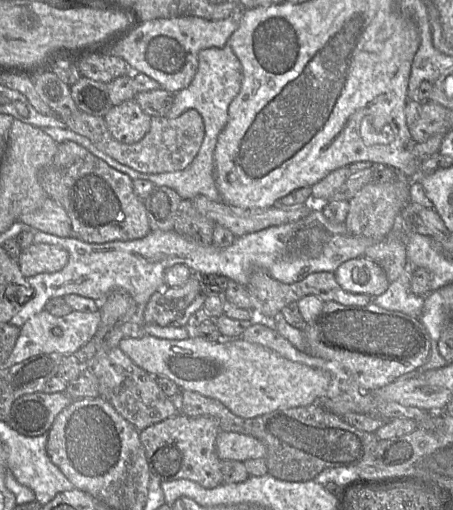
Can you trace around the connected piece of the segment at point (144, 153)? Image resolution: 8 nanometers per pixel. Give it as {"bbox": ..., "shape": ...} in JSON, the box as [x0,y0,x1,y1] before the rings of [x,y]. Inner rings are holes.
{"bbox":[47,109,204,174],"shape":[[[189,109],[189,110],[185,111],[185,112],[183,112],[180,116],[178,116],[178,117],[176,117],[176,118],[173,118],[173,119],[172,119],[172,118],[165,117],[165,116],[153,116],[153,117],[151,117],[151,125],[150,125],[149,131],[145,134],[145,136],[144,136],[141,140],[139,140],[139,141],[137,141],[137,142],[135,142],[135,143],[132,143],[132,144],[124,144],[124,143],[121,143],[121,142],[117,141],[116,139],[114,139],[113,136],[111,135],[111,133],[109,132],[109,130],[108,130],[108,128],[107,128],[107,126],[106,126],[106,124],[105,124],[105,121],[104,121],[104,119],[103,119],[102,117],[96,117],[96,116],[87,114],[87,113],[85,113],[85,112],[79,112],[77,115],[71,115],[71,116],[70,116],[69,118],[67,118],[66,120],[61,119],[61,118],[60,118],[58,115],[56,115],[55,113],[54,113],[54,114],[51,114],[51,115],[47,115],[47,116],[52,116],[52,117],[55,117],[55,118],[60,119],[62,122],[65,123],[66,128],[70,129],[71,131],[73,131],[73,132],[75,132],[75,133],[77,133],[77,134],[79,134],[79,135],[82,135],[82,136],[87,137],[87,138],[91,141],[91,143],[92,143],[97,149],[99,149],[100,151],[102,151],[103,153],[105,153],[105,154],[107,154],[107,155],[109,155],[110,157],[112,157],[113,159],[115,159],[116,161],[118,161],[119,163],[121,163],[121,164],[123,164],[123,165],[126,165],[126,166],[128,166],[128,167],[130,167],[130,168],[132,168],[132,169],[134,169],[134,170],[136,170],[136,171],[138,171],[138,172],[146,173],[146,174],[156,174],[156,173],[172,172],[172,171],[178,171],[178,170],[185,169],[185,168],[193,161],[193,159],[194,159],[195,156],[197,155],[197,153],[198,153],[198,151],[199,151],[199,148],[200,148],[200,146],[201,146],[201,143],[202,143],[202,141],[203,141],[203,137],[204,137],[204,124],[203,124],[203,119],[202,119],[201,115],[200,115],[196,110],[194,110],[194,109]]]}

